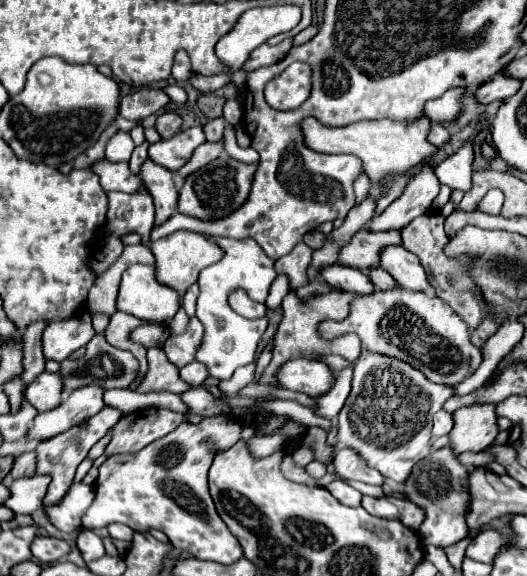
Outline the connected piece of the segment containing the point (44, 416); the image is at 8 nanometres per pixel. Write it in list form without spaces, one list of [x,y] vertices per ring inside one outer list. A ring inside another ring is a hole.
[[[88,386],[88,388],[78,388],[76,392],[70,392],[56,408],[48,412],[40,412],[34,418],[32,428],[26,434],[26,440],[50,440],[52,436],[58,436],[72,426],[84,424],[88,418],[98,414],[104,408],[102,400],[104,388]]]

